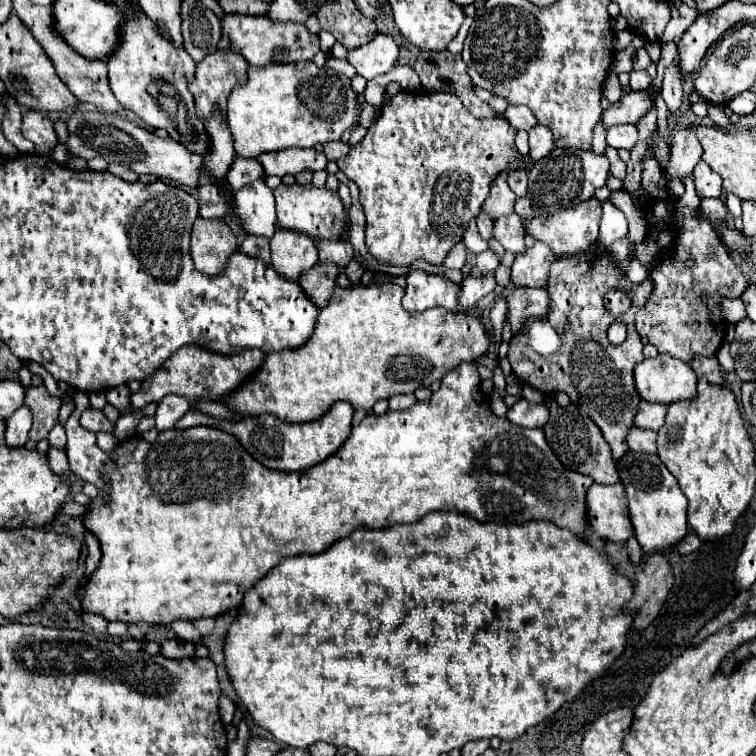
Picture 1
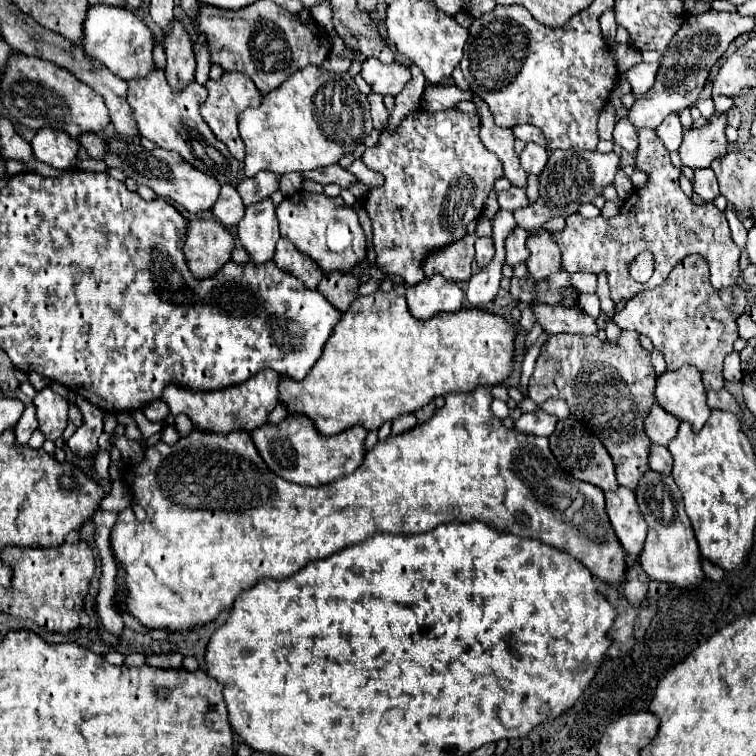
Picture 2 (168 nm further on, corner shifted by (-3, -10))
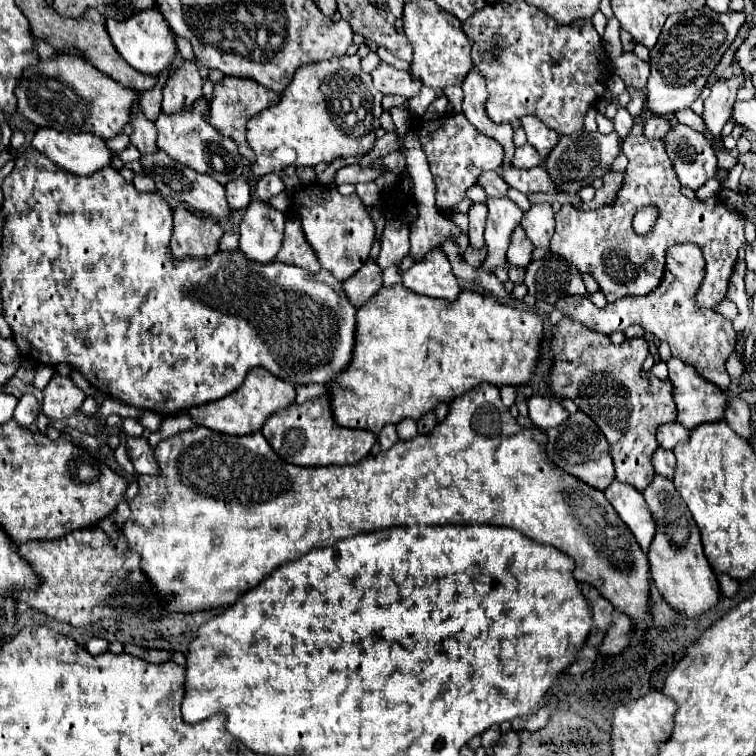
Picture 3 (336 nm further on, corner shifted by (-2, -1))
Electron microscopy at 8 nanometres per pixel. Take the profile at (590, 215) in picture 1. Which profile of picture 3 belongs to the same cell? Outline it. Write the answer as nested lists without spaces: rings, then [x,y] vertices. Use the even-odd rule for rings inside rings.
[[[636,117],[630,135],[622,143],[622,153],[630,163],[616,201],[596,211],[578,211],[572,205],[562,205],[562,211],[556,213],[556,233],[552,235],[550,251],[574,263],[580,273],[592,273],[608,303],[614,303],[624,295],[654,291],[664,273],[666,249],[676,243],[696,243],[706,259],[706,277],[696,301],[700,307],[716,307],[726,295],[738,249],[746,241],[744,217],[730,211],[720,197],[708,201],[684,197],[664,141],[648,141],[648,137],[644,137],[642,117]],[[646,205],[658,207],[658,219],[648,235],[638,235],[632,229],[632,217]]]

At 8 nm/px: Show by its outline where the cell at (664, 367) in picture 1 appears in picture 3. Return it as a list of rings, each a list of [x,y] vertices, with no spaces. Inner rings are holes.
[[[670,359],[668,361],[668,371],[670,371],[670,383],[672,383],[672,397],[678,409],[676,421],[684,425],[686,429],[694,429],[702,423],[708,421],[720,421],[724,417],[724,405],[726,405],[726,395],[722,389],[712,385],[708,379],[704,379],[696,367],[680,361],[680,359]]]

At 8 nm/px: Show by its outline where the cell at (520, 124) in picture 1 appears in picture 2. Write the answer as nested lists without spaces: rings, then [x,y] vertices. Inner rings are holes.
[[[531,124],[515,126],[515,128],[513,128],[513,134],[515,134],[515,138],[519,138],[519,140],[523,140],[523,142],[541,142],[541,140],[543,140],[543,144],[547,144],[545,138],[543,138],[543,134],[541,134],[541,130],[537,130],[537,128],[531,126]]]

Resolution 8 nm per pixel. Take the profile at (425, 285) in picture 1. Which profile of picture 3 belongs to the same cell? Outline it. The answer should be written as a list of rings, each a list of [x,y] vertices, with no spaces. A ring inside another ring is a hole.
[[[434,249],[420,263],[414,263],[402,279],[410,291],[426,297],[454,301],[460,293],[458,279],[452,273],[452,265],[442,249]]]

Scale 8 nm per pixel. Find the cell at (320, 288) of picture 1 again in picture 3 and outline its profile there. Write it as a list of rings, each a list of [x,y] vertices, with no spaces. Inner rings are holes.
[[[368,259],[362,269],[358,269],[352,277],[348,277],[348,281],[342,283],[342,287],[348,301],[354,307],[360,307],[382,287],[382,271],[378,269],[376,261]]]

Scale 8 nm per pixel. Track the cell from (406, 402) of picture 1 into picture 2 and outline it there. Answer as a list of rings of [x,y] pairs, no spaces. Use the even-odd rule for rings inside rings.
[[[405,414],[403,418],[397,418],[397,420],[393,422],[393,434],[409,432],[409,430],[413,430],[413,426],[417,426],[415,414]]]

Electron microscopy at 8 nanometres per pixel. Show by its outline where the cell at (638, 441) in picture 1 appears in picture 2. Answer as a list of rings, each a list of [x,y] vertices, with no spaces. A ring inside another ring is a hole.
[[[653,444],[653,450],[649,454],[649,466],[651,466],[651,470],[655,470],[659,474],[669,476],[671,468],[673,468],[673,458],[671,458],[669,450],[665,446]]]

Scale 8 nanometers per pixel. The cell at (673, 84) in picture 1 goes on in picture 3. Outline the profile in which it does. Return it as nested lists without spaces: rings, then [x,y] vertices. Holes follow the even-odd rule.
[[[648,115],[646,117],[646,127],[644,127],[644,135],[648,139],[664,139],[668,129],[672,129],[670,121],[666,117],[656,117],[656,115]]]

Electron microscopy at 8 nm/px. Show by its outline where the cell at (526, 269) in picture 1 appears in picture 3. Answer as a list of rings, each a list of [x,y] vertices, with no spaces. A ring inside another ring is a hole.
[[[548,203],[532,205],[530,211],[524,213],[520,225],[534,247],[544,247],[550,243],[550,237],[554,233],[554,211]]]

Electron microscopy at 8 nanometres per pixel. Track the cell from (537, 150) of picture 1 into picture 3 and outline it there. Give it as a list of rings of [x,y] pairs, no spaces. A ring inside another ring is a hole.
[[[526,143],[520,149],[516,149],[512,163],[518,169],[532,169],[532,167],[540,167],[544,161],[540,161],[540,155],[536,153],[536,149],[532,149],[532,145]]]

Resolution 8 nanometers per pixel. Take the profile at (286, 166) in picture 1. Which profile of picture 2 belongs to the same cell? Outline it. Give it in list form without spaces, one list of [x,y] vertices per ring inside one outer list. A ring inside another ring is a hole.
[[[339,164],[327,166],[325,170],[313,170],[313,174],[303,174],[303,176],[305,178],[311,178],[311,180],[323,184],[323,186],[325,184],[337,184],[341,188],[349,188],[351,184],[357,182],[357,178],[351,172],[347,172],[345,168],[341,168]]]

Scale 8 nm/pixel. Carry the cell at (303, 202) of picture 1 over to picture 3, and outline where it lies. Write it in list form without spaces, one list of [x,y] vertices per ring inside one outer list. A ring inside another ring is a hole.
[[[304,185],[294,193],[292,207],[320,265],[328,269],[338,281],[348,279],[366,263],[374,243],[374,223],[356,193],[344,197],[334,185]]]

